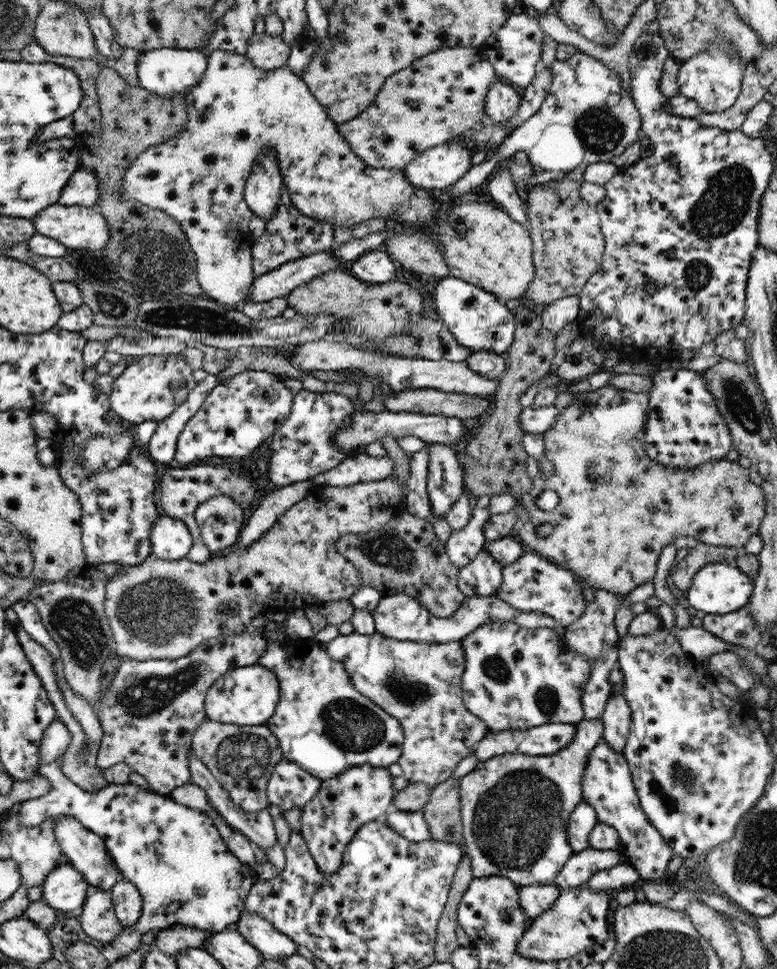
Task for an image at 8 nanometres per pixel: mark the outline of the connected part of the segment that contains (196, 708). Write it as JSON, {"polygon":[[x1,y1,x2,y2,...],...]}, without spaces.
{"polygon":[[256,629,242,632,239,635,210,639,200,643,194,651,176,660,134,660,122,662,111,687,104,690,102,708,97,710,97,717,103,728,98,758,94,764,101,769,111,771,117,767,127,767,144,776,154,792,170,794,175,788,183,787,194,778,191,773,191,740,196,727,207,717,206,696,212,683,228,671,243,666,258,664,260,656,268,650,268,640]]}

